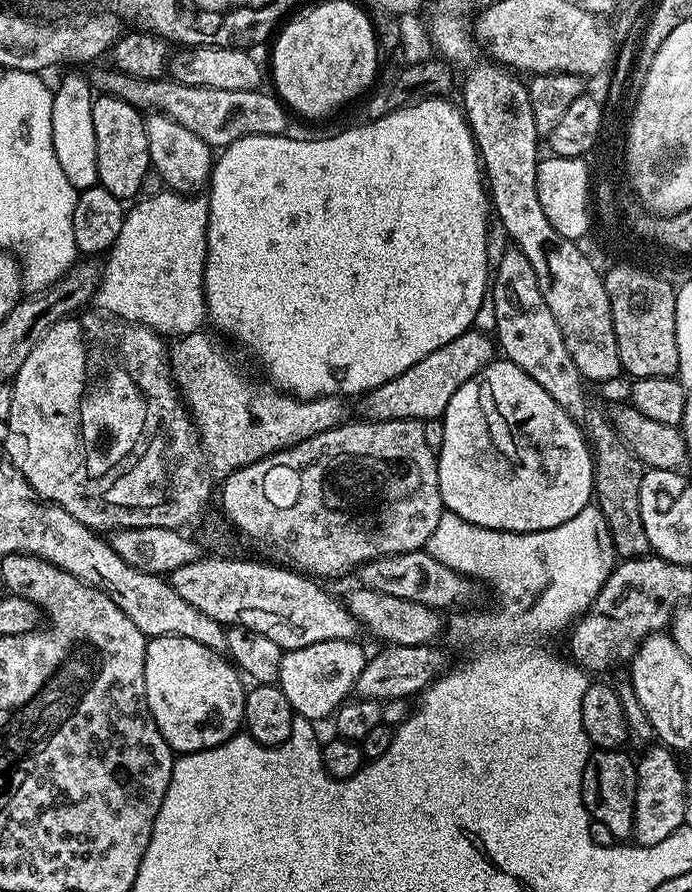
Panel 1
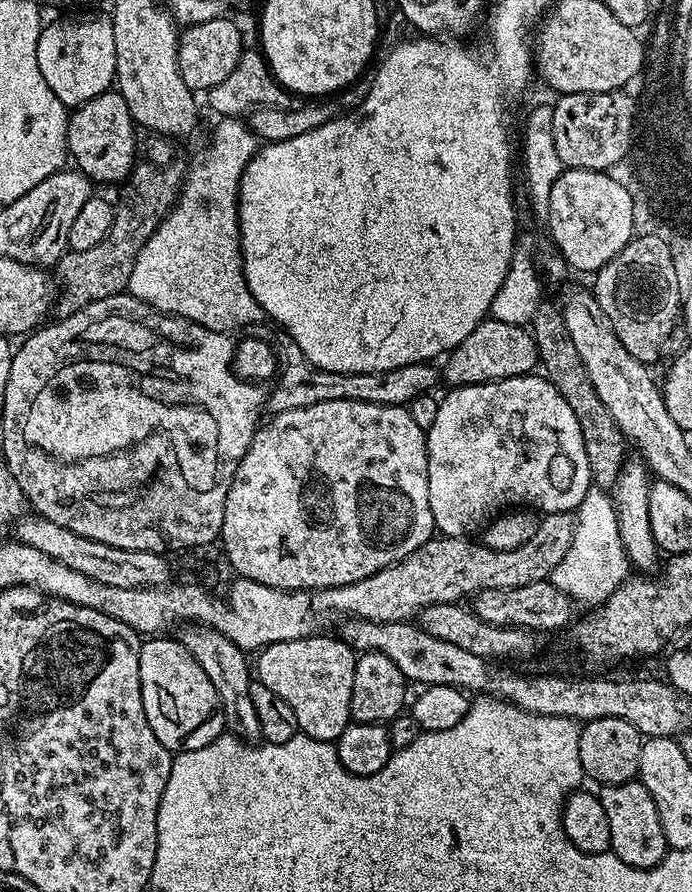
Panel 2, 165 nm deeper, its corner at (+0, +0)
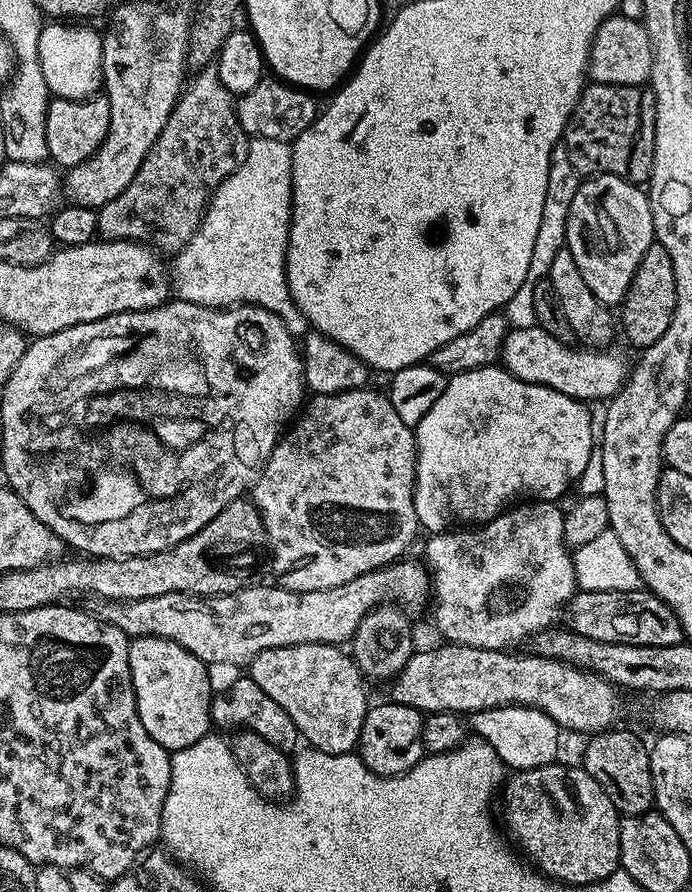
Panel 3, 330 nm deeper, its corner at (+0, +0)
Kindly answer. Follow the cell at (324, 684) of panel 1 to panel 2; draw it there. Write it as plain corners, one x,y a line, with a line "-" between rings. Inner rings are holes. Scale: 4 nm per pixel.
328,634
265,644
255,657
254,676
294,710
303,735
335,742
352,720
350,690
354,690
357,653
335,635
324,635

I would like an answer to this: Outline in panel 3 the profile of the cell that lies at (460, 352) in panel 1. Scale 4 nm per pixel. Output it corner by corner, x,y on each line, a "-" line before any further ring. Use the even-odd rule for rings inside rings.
512,328
504,339
502,366
511,376
522,382
546,386
566,394
571,400
607,402
619,392
630,373
630,360
609,346
593,350
587,346
569,346
558,342
546,330
535,328

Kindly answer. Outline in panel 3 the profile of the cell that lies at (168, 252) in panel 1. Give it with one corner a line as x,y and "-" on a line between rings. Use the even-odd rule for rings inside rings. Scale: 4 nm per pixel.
252,138
248,142
248,153
243,162
236,165
236,169
217,186
204,209
204,216
200,220
200,229
190,238
190,242
182,251
175,253
173,264
170,264
170,288
179,299
186,302
194,302
198,306
207,308
230,308
242,304
257,304
260,308
270,310
275,316
280,317
282,326
294,338
303,338
308,335
310,325
308,320
298,310
294,298
290,294
290,286
286,282
286,254
288,253
288,235
290,234
290,222
292,221
292,145
287,140
275,140
274,138

